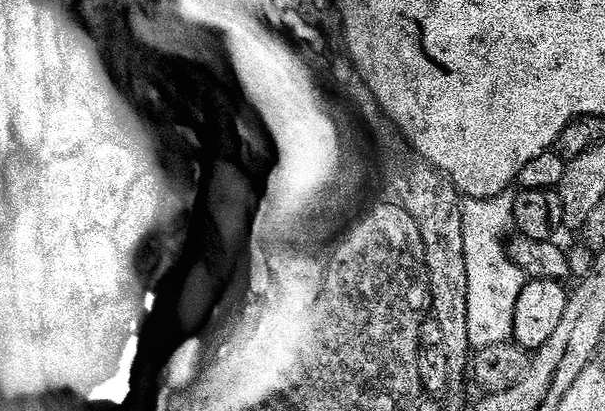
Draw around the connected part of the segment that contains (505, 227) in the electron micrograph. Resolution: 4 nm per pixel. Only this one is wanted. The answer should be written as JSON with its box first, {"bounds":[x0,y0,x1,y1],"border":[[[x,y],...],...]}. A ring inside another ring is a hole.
{"bounds":[460,189,526,349],"border":[[[509,189],[489,199],[465,198],[460,204],[466,275],[469,277],[466,326],[468,341],[476,349],[506,343],[512,339],[514,309],[526,282],[526,277],[518,269],[518,265],[510,261],[506,246],[506,240],[514,227],[516,197],[517,192]]]}

